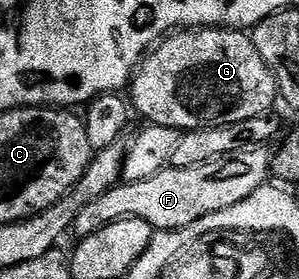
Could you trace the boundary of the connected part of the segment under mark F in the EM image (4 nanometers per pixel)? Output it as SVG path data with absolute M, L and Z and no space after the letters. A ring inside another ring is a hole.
M264 148L209 161L199 167L170 167L159 171L159 175L151 179L122 180L103 191L99 199L91 199L91 203L87 203L87 207L75 215L72 232L77 233L78 238L90 237L95 235L95 231L103 231L103 227L128 217L143 219L154 231L182 229L204 217L213 218L215 211L223 211L223 207L235 207L235 203L243 203L247 195L266 184L270 177L271 153L268 148Z

